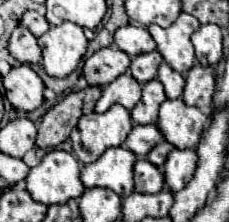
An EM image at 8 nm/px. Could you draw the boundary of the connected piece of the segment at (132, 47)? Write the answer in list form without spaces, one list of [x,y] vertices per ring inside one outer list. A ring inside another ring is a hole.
[[[132,25],[120,27],[114,33],[114,43],[118,45],[118,49],[122,49],[130,57],[144,55],[156,49],[156,43],[150,37],[150,33],[144,27],[132,27]]]

